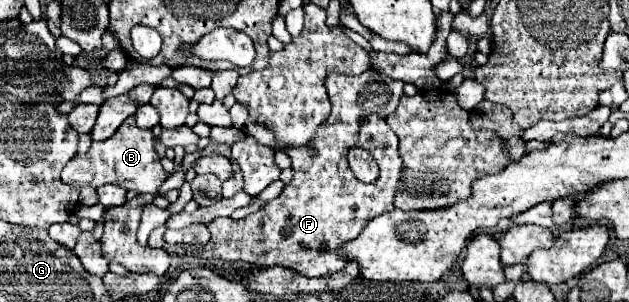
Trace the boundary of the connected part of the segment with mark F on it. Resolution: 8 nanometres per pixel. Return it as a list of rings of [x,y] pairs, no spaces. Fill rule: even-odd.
[[[364,71],[362,75],[350,77],[350,75],[338,75],[332,73],[326,77],[326,89],[332,103],[332,113],[328,121],[324,123],[324,129],[318,131],[318,135],[302,147],[286,149],[286,155],[292,159],[294,177],[284,187],[284,191],[266,203],[260,211],[244,217],[244,219],[230,219],[230,217],[216,217],[212,223],[208,223],[208,229],[212,233],[210,247],[214,251],[220,249],[222,261],[244,261],[250,265],[260,267],[290,267],[306,277],[322,277],[326,273],[334,273],[346,267],[348,259],[344,259],[338,251],[344,243],[360,235],[360,231],[368,225],[370,219],[384,211],[394,211],[394,197],[400,189],[400,171],[402,171],[402,159],[398,153],[398,139],[396,133],[392,133],[386,125],[388,113],[392,113],[398,107],[404,83],[394,79],[378,79],[376,71]],[[352,147],[366,149],[374,161],[378,163],[380,174],[378,181],[372,185],[364,185],[358,181],[348,165],[348,151]]]

